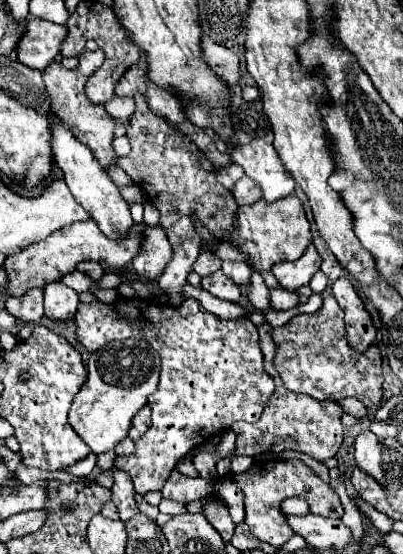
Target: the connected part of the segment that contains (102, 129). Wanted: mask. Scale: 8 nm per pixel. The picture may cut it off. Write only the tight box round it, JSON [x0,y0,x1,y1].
[43,49,117,167]

